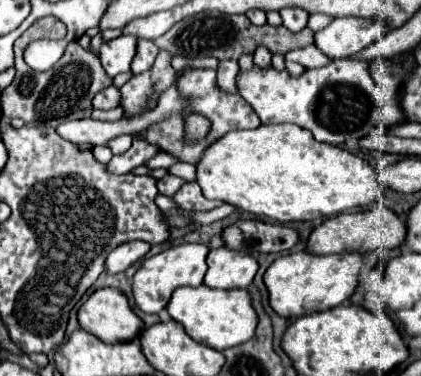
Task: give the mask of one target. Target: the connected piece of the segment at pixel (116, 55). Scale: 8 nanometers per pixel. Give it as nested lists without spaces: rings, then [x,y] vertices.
[[[119,36],[111,42],[103,42],[103,46],[99,50],[99,58],[101,58],[105,72],[111,78],[121,72],[129,72],[131,62],[135,58],[135,50],[137,50],[135,36]]]

